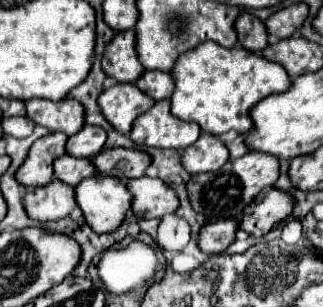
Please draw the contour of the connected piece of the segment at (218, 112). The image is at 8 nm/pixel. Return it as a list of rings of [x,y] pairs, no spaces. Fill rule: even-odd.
[[[201,43],[201,47],[181,55],[171,75],[175,79],[175,91],[171,95],[173,115],[183,121],[199,123],[201,129],[211,135],[221,135],[231,129],[249,133],[253,127],[253,121],[249,121],[251,107],[291,87],[291,79],[281,65],[245,51],[243,47],[227,49],[217,43]]]

